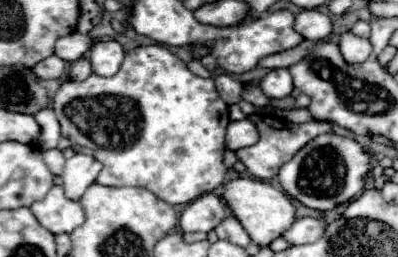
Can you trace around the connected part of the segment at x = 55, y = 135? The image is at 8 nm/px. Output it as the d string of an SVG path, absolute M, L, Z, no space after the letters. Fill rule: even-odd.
M49 107L41 109L33 117L35 117L35 121L41 127L41 135L39 135L37 147L39 149L55 149L59 139L61 139L61 129L59 129L59 121L57 121L53 109L49 109Z

